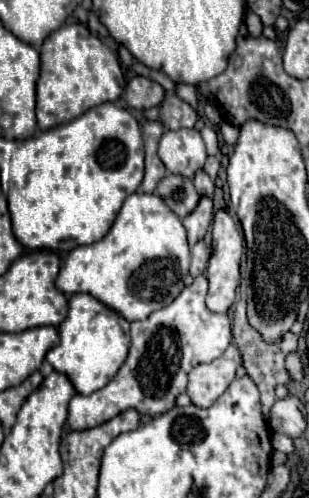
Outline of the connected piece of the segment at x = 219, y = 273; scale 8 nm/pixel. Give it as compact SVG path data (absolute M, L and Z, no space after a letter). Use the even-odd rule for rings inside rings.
M218 209L214 215L212 223L212 257L208 261L208 281L210 281L210 291L206 297L206 305L214 313L226 313L230 305L234 303L236 297L236 287L240 283L240 259L242 259L242 249L244 249L244 235L238 231L236 221L226 209Z

